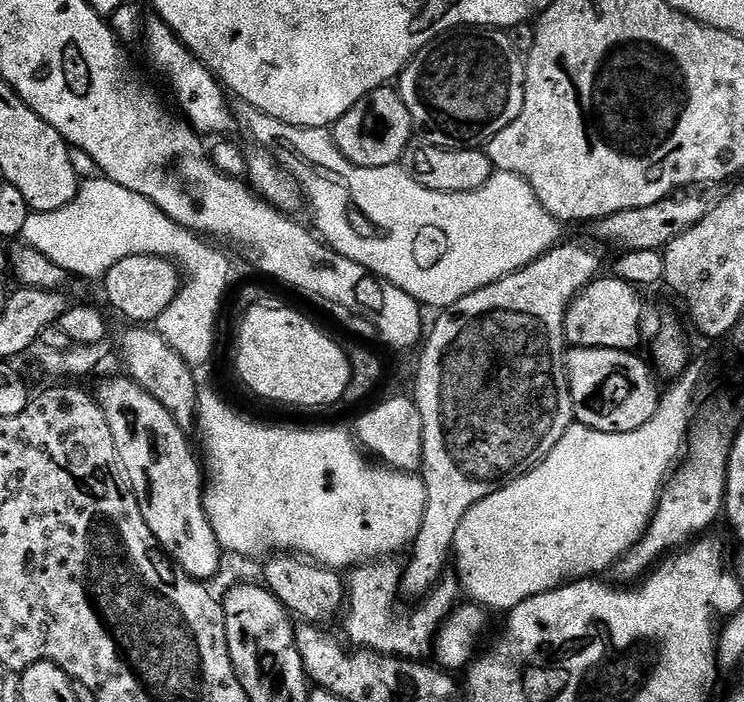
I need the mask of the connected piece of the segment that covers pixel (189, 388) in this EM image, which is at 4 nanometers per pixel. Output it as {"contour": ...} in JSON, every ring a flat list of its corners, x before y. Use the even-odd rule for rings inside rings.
{"contour":[[128,326,120,336,118,352,127,375,134,383,146,390,146,394,162,402,165,410,176,419,179,428,191,429,196,419,198,395,196,380,192,377,193,369,161,338,159,331,148,326]]}

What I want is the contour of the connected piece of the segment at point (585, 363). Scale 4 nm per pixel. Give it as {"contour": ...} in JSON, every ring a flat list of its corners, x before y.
{"contour":[[572,348,567,353,568,385,575,423,606,434,626,434,654,418,662,388,656,385,657,377,649,361,639,360,636,354,632,350,623,352,613,348]]}

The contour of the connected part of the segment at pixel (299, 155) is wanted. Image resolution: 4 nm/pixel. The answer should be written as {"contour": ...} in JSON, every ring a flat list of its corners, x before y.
{"contour":[[241,103,239,107,239,127,241,129,244,127,260,143,257,145,263,151,269,154,275,153,279,163,287,168,297,180,302,182,307,203,310,205,310,208,312,204,312,216,316,219,316,225,314,225,315,231,319,233,324,243,338,254,342,254,346,258,353,260,355,264,366,266,366,270,370,270,373,274,380,277,381,280,398,286,398,290,406,290,406,294,410,294,410,298,414,298,425,309,436,308,435,310,443,310,448,308,454,302,466,298,466,294,474,294,474,290,482,290,486,286,490,286,510,274,514,274,519,268,525,268,528,264,533,264,539,256,544,256,551,248,556,247,558,241,561,239,561,225,542,206,542,202,538,202,538,198,534,194,532,187,518,174,493,171,492,177,478,190,459,192,458,194,426,190,422,186,418,186,418,182,414,182,414,178,410,178,404,173,403,167,400,166,390,168,359,168,358,165,350,162,340,153,338,146,332,140,332,133,328,128,295,128,289,124,283,124,278,118,270,118,270,114,266,114,249,104]]}

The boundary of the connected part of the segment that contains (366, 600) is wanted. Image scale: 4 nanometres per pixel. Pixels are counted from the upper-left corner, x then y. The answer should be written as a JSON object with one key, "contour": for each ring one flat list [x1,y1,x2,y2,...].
{"contour":[[381,558,361,564,347,573,346,607,342,612,345,636,343,639,356,650,378,652,382,656,399,656,402,660,423,661,427,657,424,655,433,651,440,627,461,603,460,582,455,575,445,575,444,579,417,603,420,604,417,608,400,612,402,568,394,561,392,558]]}

